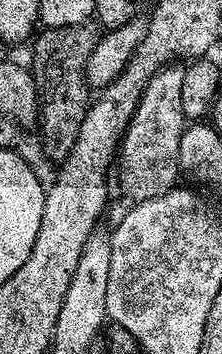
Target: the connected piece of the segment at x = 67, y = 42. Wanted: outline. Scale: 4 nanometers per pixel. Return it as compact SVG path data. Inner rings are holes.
M88 23L49 27L35 36L30 70L40 96L38 123L39 126L44 126L40 131L40 143L44 146L44 155L48 159L62 161L74 147L78 129L90 106L84 70L86 61L90 61L90 53L94 53L97 38L97 28Z

